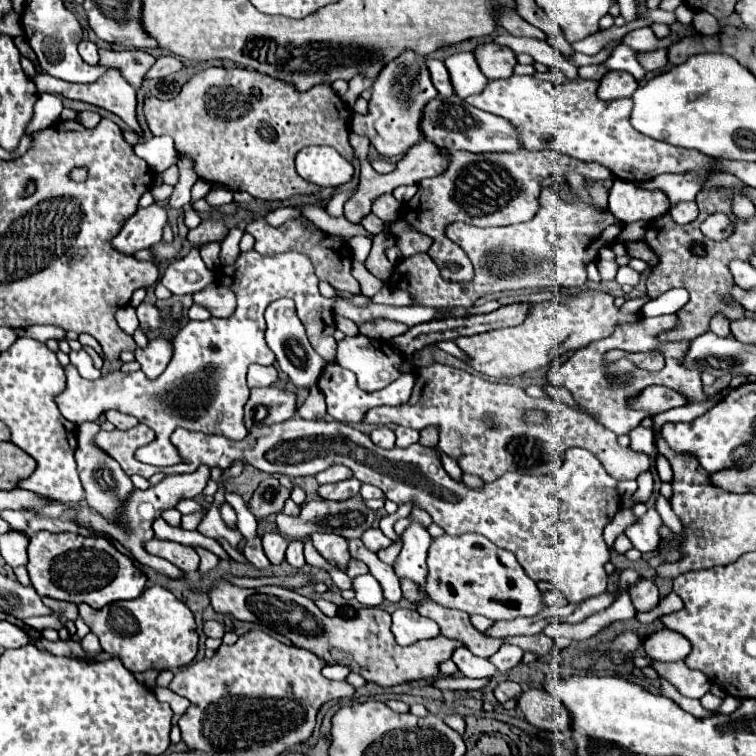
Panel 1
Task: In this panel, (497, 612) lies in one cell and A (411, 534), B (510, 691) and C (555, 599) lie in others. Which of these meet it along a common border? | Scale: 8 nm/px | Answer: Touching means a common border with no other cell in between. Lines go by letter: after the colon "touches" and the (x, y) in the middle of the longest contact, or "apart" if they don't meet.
A: touches (426, 563)
B: apart
C: touches (542, 600)

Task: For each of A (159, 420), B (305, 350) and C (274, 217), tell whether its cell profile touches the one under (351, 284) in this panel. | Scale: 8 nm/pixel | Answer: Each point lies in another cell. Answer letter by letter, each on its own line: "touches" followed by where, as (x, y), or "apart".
A: touches (293, 250)
B: apart
C: touches (281, 223)

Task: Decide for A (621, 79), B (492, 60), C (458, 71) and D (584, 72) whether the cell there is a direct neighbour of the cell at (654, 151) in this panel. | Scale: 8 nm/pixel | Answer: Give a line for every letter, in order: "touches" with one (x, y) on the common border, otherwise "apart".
A: touches (608, 99)
B: touches (501, 78)
C: touches (480, 92)
D: touches (587, 79)

